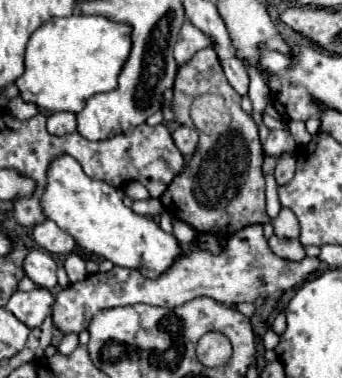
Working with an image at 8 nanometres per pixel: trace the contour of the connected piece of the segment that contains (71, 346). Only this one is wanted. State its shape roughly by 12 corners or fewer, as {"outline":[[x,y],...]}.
{"outline":[[65,334],[57,350],[71,354],[79,340],[75,334]]}

